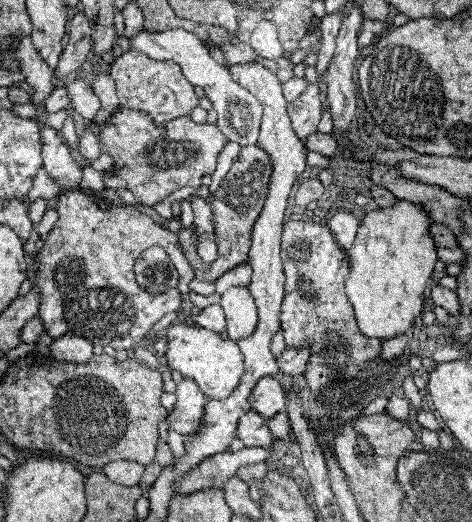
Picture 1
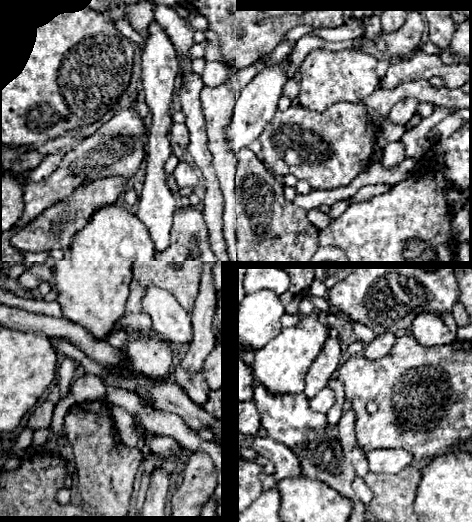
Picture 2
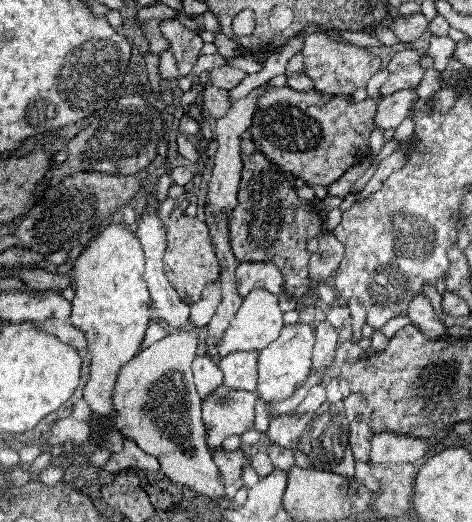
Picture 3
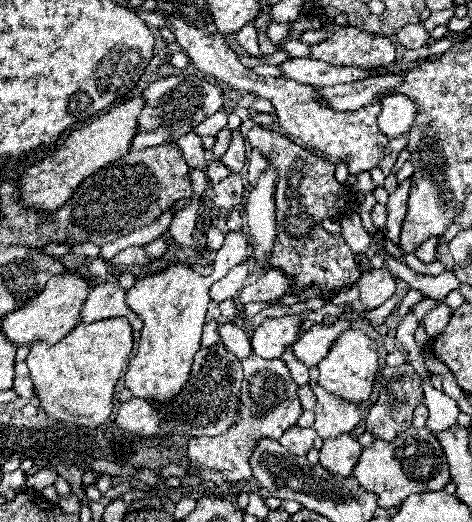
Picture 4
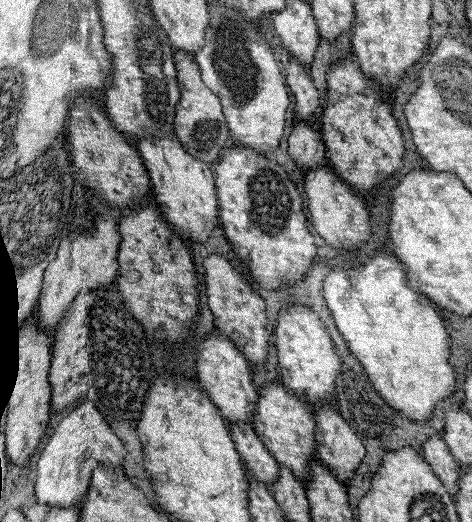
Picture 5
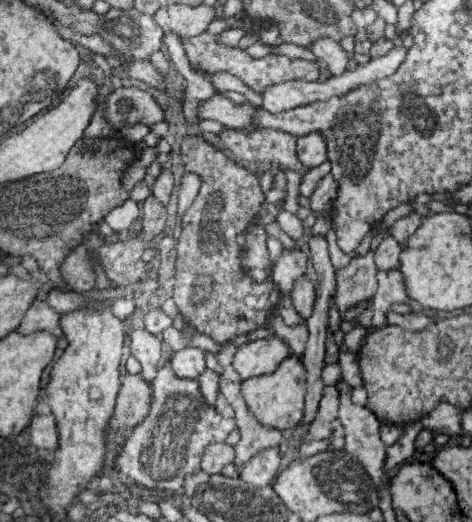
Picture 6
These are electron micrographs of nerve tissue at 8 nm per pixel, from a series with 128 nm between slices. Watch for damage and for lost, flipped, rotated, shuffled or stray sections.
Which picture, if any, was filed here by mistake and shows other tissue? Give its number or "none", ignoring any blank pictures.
5

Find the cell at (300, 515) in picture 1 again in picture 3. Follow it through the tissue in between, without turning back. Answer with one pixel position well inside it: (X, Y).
(230, 463)

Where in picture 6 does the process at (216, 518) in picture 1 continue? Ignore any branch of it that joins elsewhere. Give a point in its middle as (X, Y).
(331, 482)

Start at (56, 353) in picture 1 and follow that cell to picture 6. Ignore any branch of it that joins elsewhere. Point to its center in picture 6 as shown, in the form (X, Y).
(386, 255)

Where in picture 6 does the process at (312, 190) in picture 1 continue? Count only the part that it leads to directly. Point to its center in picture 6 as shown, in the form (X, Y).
(139, 192)

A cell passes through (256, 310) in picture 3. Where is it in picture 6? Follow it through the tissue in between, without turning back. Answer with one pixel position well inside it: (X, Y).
(188, 363)

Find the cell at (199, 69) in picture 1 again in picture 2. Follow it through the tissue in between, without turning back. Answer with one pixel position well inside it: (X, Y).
(257, 103)

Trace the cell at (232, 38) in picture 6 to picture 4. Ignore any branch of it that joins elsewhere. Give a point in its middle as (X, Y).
(275, 32)

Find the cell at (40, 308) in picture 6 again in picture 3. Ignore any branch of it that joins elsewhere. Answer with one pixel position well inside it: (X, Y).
(29, 307)

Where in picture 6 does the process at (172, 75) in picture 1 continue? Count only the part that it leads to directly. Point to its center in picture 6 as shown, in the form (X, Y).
(203, 53)

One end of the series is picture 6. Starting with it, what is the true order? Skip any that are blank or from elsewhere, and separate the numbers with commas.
6, 4, 3, 2, 1

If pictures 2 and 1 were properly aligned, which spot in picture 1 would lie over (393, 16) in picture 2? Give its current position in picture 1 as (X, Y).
(98, 23)

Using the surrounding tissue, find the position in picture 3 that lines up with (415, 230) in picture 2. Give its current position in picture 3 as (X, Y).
(419, 219)

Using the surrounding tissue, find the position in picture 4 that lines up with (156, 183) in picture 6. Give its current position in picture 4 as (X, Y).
(231, 166)

